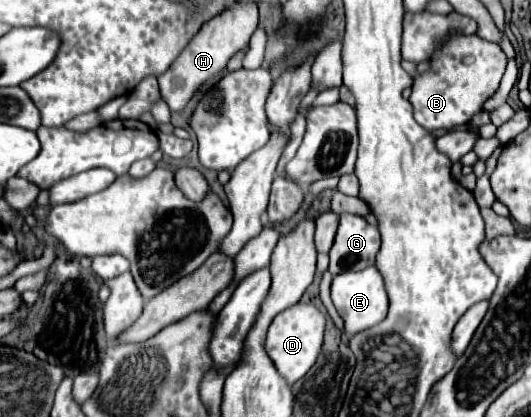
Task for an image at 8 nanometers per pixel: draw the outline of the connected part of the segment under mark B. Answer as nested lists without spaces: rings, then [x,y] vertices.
[[[472,34],[472,36],[452,36],[442,46],[442,50],[438,50],[432,56],[432,68],[414,78],[414,86],[412,86],[412,94],[410,94],[410,104],[414,108],[414,120],[430,132],[452,130],[452,128],[464,126],[476,112],[482,110],[484,102],[498,92],[504,70],[506,70],[506,54],[500,50],[498,44],[486,42],[486,40],[478,38],[476,34]]]

